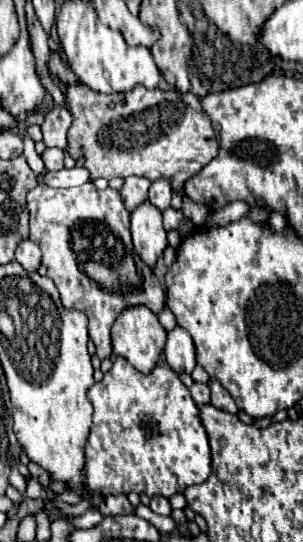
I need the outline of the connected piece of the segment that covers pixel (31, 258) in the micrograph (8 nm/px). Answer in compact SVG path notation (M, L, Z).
M24 240L16 248L16 260L22 264L26 272L36 272L40 268L40 248L32 240Z

